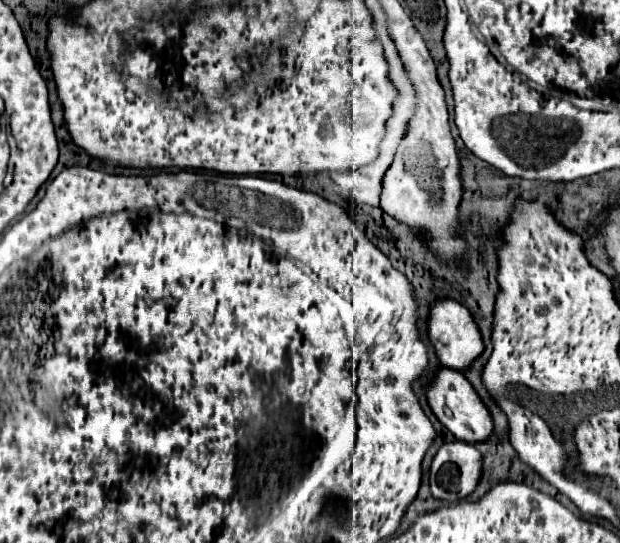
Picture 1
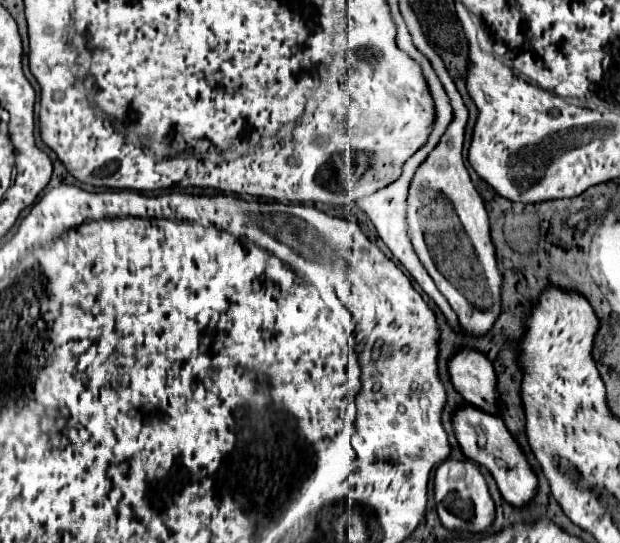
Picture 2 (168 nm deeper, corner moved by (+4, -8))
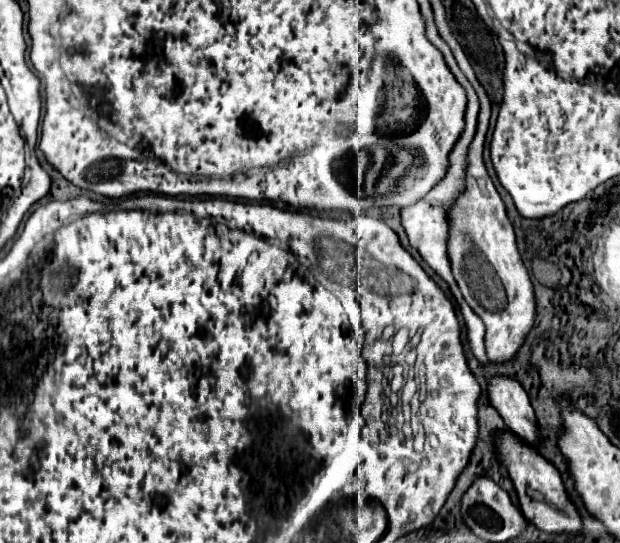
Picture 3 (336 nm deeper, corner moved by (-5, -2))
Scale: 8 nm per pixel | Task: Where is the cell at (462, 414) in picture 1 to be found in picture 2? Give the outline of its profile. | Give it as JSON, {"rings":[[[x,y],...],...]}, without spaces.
{"rings":[[[465,406],[465,408],[457,410],[457,414],[453,418],[453,428],[455,428],[455,434],[457,434],[463,454],[469,460],[485,466],[493,474],[501,496],[511,506],[523,508],[535,498],[537,486],[539,486],[537,474],[533,472],[519,442],[511,436],[511,432],[507,430],[507,426],[501,418],[495,418],[493,414],[485,414],[483,410],[479,410],[475,406]]]}

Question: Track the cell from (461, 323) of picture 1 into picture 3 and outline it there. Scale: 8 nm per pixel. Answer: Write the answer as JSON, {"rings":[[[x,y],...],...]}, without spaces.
{"rings":[[[490,376],[486,390],[490,406],[498,410],[506,426],[512,432],[516,432],[522,440],[536,444],[538,442],[536,416],[524,388],[508,376]]]}

